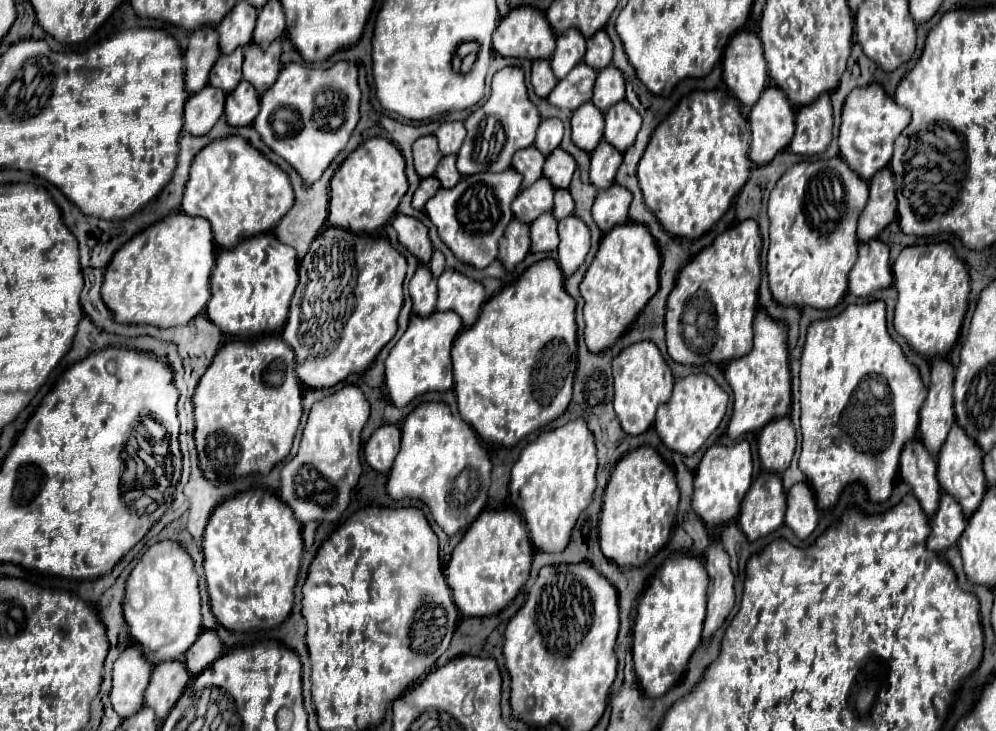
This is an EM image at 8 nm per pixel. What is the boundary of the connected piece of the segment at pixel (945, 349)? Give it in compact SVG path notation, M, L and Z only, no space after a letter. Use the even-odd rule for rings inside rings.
M949 243L907 247L897 257L893 275L895 287L899 289L899 301L893 317L895 331L915 353L927 359L933 359L935 355L947 355L959 337L959 329L967 311L969 273L965 263L957 259Z

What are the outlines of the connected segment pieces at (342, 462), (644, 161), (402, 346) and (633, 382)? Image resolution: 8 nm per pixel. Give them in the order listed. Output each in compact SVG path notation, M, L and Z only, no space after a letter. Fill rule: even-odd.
M347 385L335 395L317 401L311 407L307 425L303 429L301 445L297 455L283 465L281 469L281 487L279 499L293 507L297 521L311 523L311 521L339 521L343 511L351 501L351 489L357 485L361 477L361 461L359 461L359 447L361 447L361 431L369 419L369 403L363 391L357 385Z
M721 89L693 91L657 125L639 161L637 179L645 205L669 235L699 239L725 215L749 179L753 165L747 151L749 125L741 115L737 99Z
M435 311L429 317L413 315L407 331L391 349L385 359L385 385L389 399L395 407L405 407L417 395L429 391L449 391L453 387L453 371L451 371L451 345L461 331L461 317L455 311L439 313Z
M639 341L631 347L623 349L621 355L613 359L613 377L615 377L615 413L619 423L627 435L641 435L645 433L655 419L655 411L661 403L669 401L673 393L673 373L665 359L661 357L659 349L651 341Z

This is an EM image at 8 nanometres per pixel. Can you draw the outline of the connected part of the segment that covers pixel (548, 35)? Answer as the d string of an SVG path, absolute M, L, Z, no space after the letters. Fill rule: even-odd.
M517 7L499 21L493 33L493 51L531 61L549 59L555 51L555 33L541 11Z

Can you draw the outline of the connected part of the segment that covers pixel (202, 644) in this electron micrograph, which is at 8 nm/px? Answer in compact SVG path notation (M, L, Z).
M203 631L199 635L199 639L191 645L191 649L185 653L185 667L195 677L219 657L221 657L221 641L219 641L217 633Z

